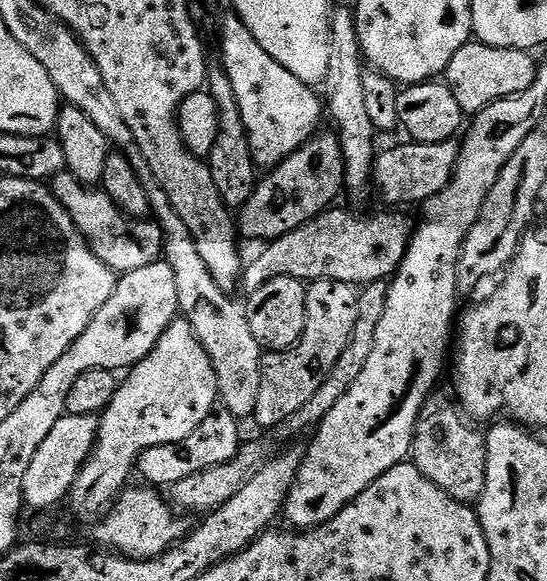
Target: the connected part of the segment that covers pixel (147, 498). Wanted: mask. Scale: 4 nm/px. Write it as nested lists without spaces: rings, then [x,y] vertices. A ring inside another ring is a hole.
[[[126,488],[118,494],[116,501],[109,507],[108,513],[97,523],[96,541],[110,550],[124,554],[127,558],[158,558],[165,554],[170,546],[177,545],[187,533],[187,525],[180,513],[161,498],[156,489],[133,490]]]

